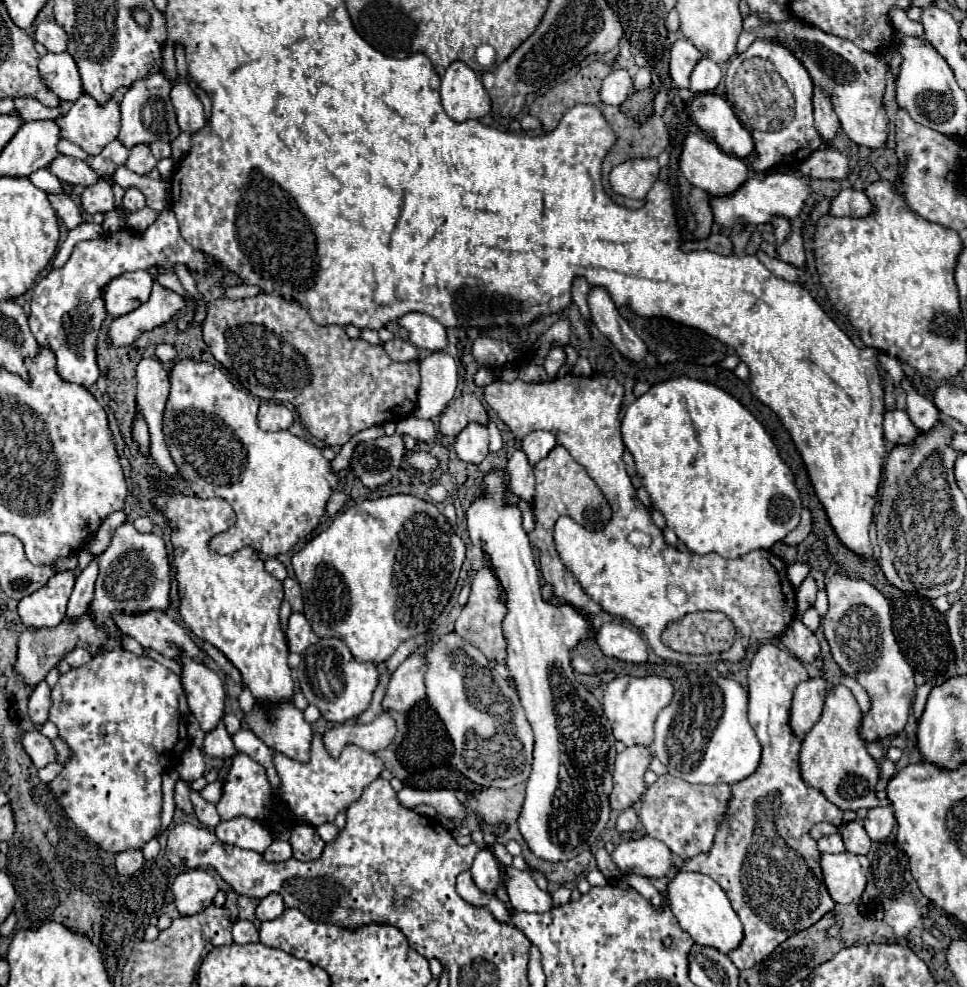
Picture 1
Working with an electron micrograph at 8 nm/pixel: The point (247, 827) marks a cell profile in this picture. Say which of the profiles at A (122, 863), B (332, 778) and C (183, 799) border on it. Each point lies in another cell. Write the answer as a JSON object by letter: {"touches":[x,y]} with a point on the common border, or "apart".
{"A":"apart","B":{"touches":[250,818]},"C":"apart"}

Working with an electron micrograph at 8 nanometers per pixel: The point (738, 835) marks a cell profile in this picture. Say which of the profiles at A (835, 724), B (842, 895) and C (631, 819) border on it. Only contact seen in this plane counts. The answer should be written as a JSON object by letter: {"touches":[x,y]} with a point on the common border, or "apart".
{"A":{"touches":[813,786]},"B":{"touches":[824,881]},"C":"apart"}

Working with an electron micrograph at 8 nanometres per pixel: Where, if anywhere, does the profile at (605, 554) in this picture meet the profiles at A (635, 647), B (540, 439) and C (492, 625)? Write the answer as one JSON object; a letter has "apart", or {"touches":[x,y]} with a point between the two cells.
{"A":{"touches":[637,631]},"B":{"touches":[544,430]},"C":"apart"}

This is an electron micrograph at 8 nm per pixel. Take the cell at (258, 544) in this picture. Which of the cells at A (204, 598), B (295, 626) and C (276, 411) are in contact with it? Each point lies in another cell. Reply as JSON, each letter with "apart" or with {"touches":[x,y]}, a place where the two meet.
{"A":{"touches":[226,529]},"B":"apart","C":{"touches":[263,428]}}

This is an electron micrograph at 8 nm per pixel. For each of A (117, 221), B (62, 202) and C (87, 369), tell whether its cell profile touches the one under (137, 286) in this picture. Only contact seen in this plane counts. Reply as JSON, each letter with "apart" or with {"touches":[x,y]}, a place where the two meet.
{"A":"apart","B":"apart","C":{"touches":[113,278]}}

